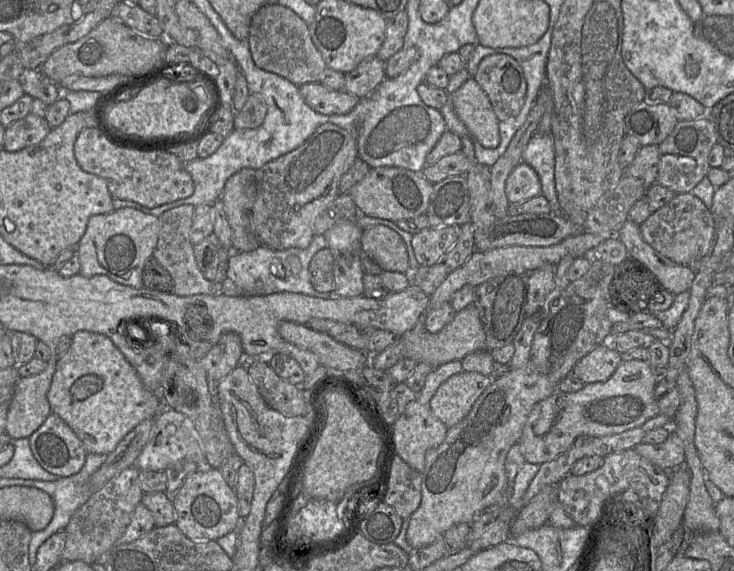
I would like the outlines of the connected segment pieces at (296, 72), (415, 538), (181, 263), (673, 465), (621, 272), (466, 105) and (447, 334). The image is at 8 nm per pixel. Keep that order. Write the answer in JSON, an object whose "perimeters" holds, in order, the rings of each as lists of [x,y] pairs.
{"perimeters":[[[[278,3],[264,5],[254,13],[247,42],[258,68],[286,78],[297,86],[320,82],[327,67],[312,41],[309,25],[291,9]]],[[[530,363],[519,369],[509,369],[505,374],[492,379],[492,383],[479,396],[465,418],[447,430],[441,444],[428,450],[425,467],[421,473],[421,501],[409,517],[406,532],[406,540],[411,548],[420,548],[434,542],[458,523],[471,524],[481,512],[501,503],[507,482],[504,466],[507,453],[520,439],[533,407],[555,393],[557,385],[545,375],[538,373]]],[[[181,205],[165,211],[159,217],[160,232],[152,257],[171,275],[173,280],[172,293],[177,296],[215,295],[220,292],[220,284],[207,280],[195,259],[194,245],[190,241],[194,208],[193,205]]],[[[671,430],[669,437],[663,443],[639,443],[633,448],[640,456],[664,471],[675,470],[685,462],[684,444],[674,430]]],[[[626,258],[616,265],[610,284],[611,307],[629,315],[647,312],[651,297],[663,288],[642,263]]],[[[472,77],[450,95],[450,100],[474,139],[485,148],[499,145],[499,121],[487,95]]],[[[470,305],[460,312],[438,333],[423,330],[420,333],[405,333],[395,344],[371,356],[369,364],[377,369],[386,371],[401,359],[412,359],[415,362],[425,362],[434,367],[459,360],[465,356],[485,350],[485,332],[478,310]]]]}

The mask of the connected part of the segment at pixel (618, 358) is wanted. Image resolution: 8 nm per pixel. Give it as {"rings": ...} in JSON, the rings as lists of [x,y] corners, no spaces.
{"rings":[[[614,336],[596,346],[572,369],[572,374],[584,384],[608,380],[623,360],[623,355],[614,349]]]}

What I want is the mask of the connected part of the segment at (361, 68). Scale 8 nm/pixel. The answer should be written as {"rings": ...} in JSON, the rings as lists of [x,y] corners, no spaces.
{"rings":[[[375,55],[345,74],[344,90],[361,99],[370,95],[385,78],[385,62]]]}

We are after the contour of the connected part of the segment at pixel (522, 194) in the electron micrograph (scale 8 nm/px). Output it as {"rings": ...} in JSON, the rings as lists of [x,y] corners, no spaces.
{"rings":[[[524,162],[517,165],[506,180],[505,194],[510,204],[540,196],[541,184],[535,170]]]}

